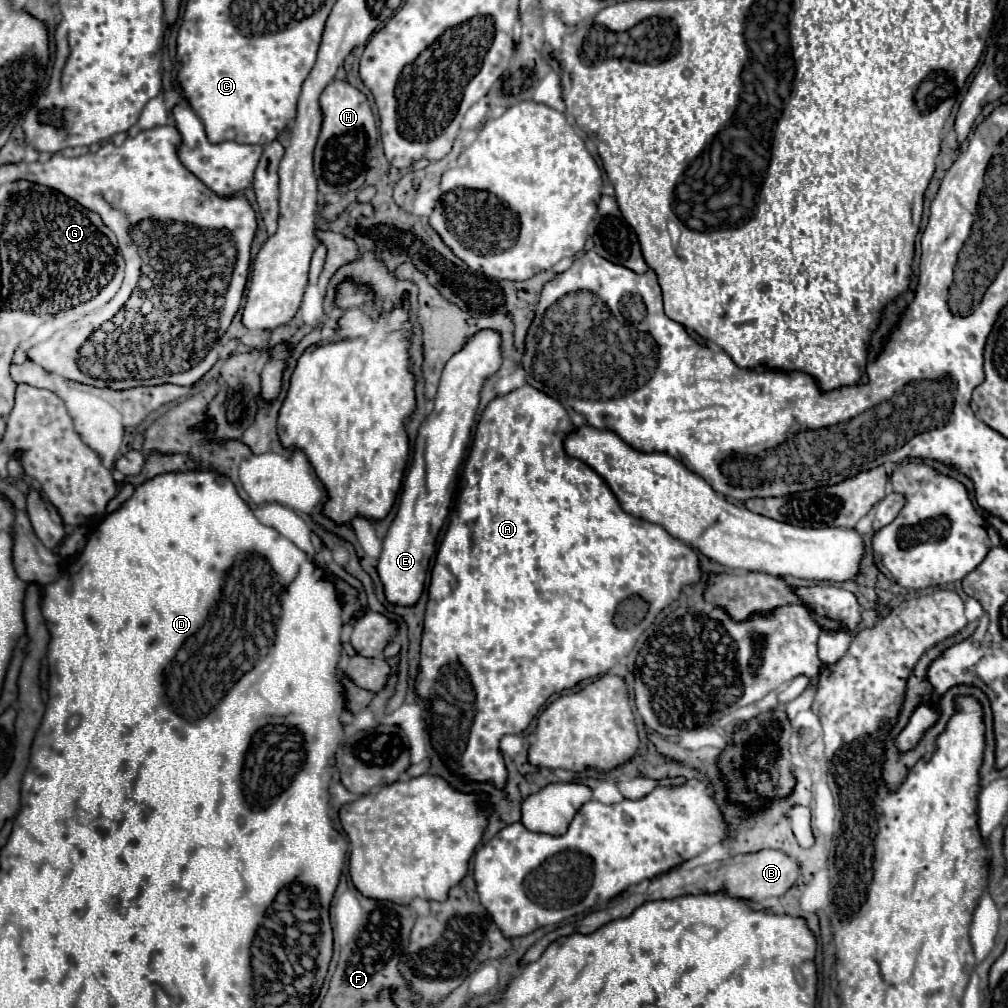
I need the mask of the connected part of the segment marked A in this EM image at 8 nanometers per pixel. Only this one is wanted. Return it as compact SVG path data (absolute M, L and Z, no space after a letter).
M528 384L502 398L494 398L486 406L478 422L472 450L466 460L468 464L464 464L464 472L462 472L462 490L456 508L450 516L446 536L438 548L436 564L432 568L430 600L426 604L416 694L422 700L426 700L432 748L436 750L444 766L450 768L452 774L460 776L468 784L490 782L498 790L504 790L508 780L508 770L500 752L502 736L520 734L522 730L526 730L532 718L536 716L536 712L546 704L546 700L554 692L570 690L582 680L606 674L612 666L618 664L622 656L626 656L634 648L638 636L654 622L656 614L664 610L668 604L672 604L686 584L694 584L700 580L698 558L690 546L672 538L662 526L654 526L646 520L626 514L620 508L608 484L590 466L586 466L576 458L566 456L562 440L572 428L574 426L568 420L568 410L558 400L546 396L544 392Z

